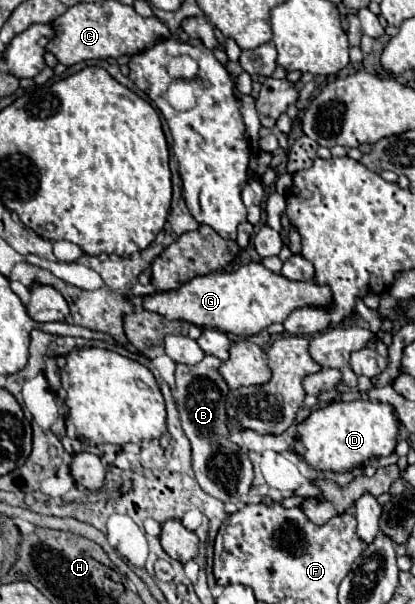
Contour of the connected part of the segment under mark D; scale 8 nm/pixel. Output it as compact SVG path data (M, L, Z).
M335 400L313 410L301 424L297 424L297 438L305 448L301 456L311 468L327 472L349 472L367 462L377 464L381 456L389 456L395 450L397 434L399 430L393 408L371 400Z

